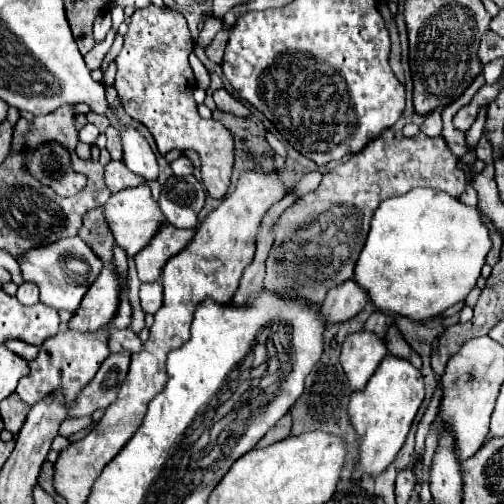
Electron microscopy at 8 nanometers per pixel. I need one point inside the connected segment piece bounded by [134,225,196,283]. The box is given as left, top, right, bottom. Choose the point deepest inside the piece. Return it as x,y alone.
149,262

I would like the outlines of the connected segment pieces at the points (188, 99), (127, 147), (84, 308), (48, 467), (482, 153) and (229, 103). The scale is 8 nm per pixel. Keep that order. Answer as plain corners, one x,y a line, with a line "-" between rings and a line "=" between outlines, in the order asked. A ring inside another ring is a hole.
156,5
136,9
134,15
130,17
128,33
124,35
124,47
116,57
118,73
116,73
114,87
118,91
124,111
132,119
136,119
144,127
148,127
148,131
152,133
152,137
156,141
160,155
166,155
170,149
198,151
200,161
202,161
202,181
204,181
210,197
222,199
230,187
230,175
232,175
232,163
234,163
232,137
226,131
226,127
218,125
214,119
202,119
196,109
196,101
192,97
192,91
196,89
196,79
188,65
188,55
192,53
192,49
194,47
192,47
190,31
188,31
188,25
186,25
186,19
182,13
172,11
172,9
160,9
=
118,125
120,129
120,137
122,137
122,145
124,145
124,163
126,167
144,177
146,181
156,181
158,179
158,163
156,157
150,149
150,145
146,143
146,139
132,127
126,125
=
106,265
100,277
86,291
80,307
74,311
72,319
68,321
68,327
72,331
84,331
84,333
102,329
118,309
120,303
118,295
120,295
118,275
110,265
=
46,461
46,463
42,465
40,477
38,477
38,485
40,485
40,487
44,487
44,491
46,491
46,493
48,493
50,489
54,489
54,487
52,487
52,463
48,463
48,461
=
482,137
480,143
476,145
476,157
478,157
480,161
484,161
486,165
492,165
492,147
490,147
490,143
486,141
486,137
=
226,89
214,91
212,97
216,101
216,107
222,111
234,113
238,117
248,117
250,115
250,110
241,101
237,101

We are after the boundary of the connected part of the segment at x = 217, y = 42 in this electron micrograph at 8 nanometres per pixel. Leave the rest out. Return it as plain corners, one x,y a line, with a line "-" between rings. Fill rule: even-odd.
225,27
223,30
219,31
213,41
204,48
208,58
217,64
221,64
225,52
226,45
228,43
230,36
230,28

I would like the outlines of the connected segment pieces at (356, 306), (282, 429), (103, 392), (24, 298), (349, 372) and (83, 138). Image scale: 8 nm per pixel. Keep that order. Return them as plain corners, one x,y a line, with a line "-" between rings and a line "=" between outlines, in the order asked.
350,279
342,283
342,287
334,287
328,291
320,315
326,325
344,323
364,309
366,299
368,299
366,291
=
288,413
288,415
284,415
284,417
256,443
256,449
268,447
268,445
272,445
272,443
276,443
276,441
286,439
286,437
290,435
290,423
292,423
292,419
290,419
290,413
=
128,353
110,355
106,363
102,363
94,379
78,393
68,415
84,417
84,415
92,415
96,409
106,409
116,399
118,387
126,379
128,365
130,365
=
22,283
18,287
16,297
22,305
34,305
34,303
38,303
38,289
32,283
=
360,331
346,339
340,355
342,369
350,381
352,391
364,389
370,375
386,355
386,345
372,333
=
84,125
80,131
78,131
78,141
80,143
88,143
88,145
94,145
94,141
96,141
96,137
98,137
100,133
98,133
98,129
94,127
94,125

